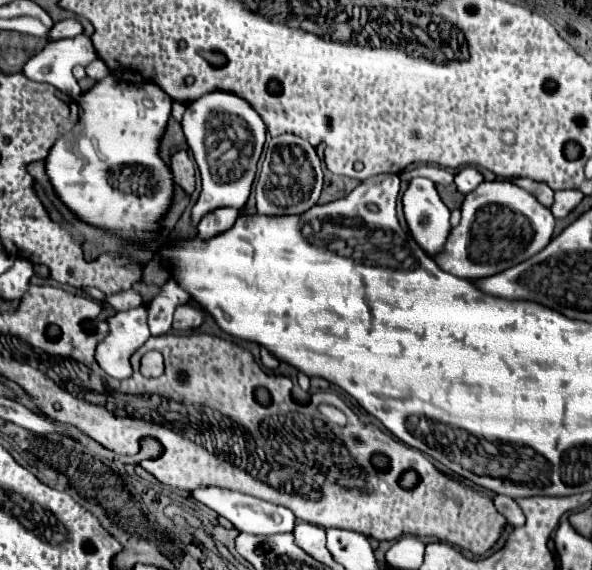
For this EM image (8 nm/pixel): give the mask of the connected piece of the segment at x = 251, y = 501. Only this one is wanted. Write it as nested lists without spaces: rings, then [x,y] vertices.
[[[233,491],[233,515],[229,521],[237,531],[251,535],[275,535],[291,533],[295,529],[295,515],[275,503]]]

